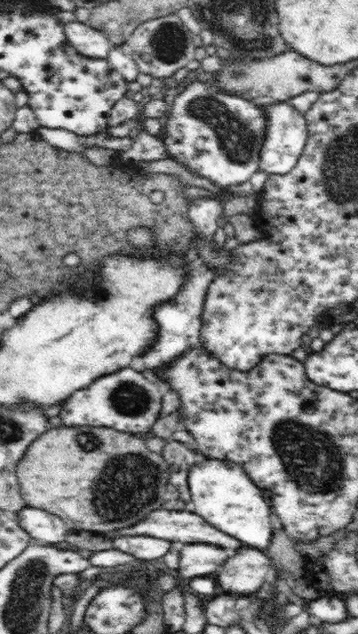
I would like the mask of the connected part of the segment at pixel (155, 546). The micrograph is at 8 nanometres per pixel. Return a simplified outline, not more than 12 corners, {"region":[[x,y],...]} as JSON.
{"region":[[146,535],[119,537],[113,548],[139,560],[163,558],[172,541]]}

